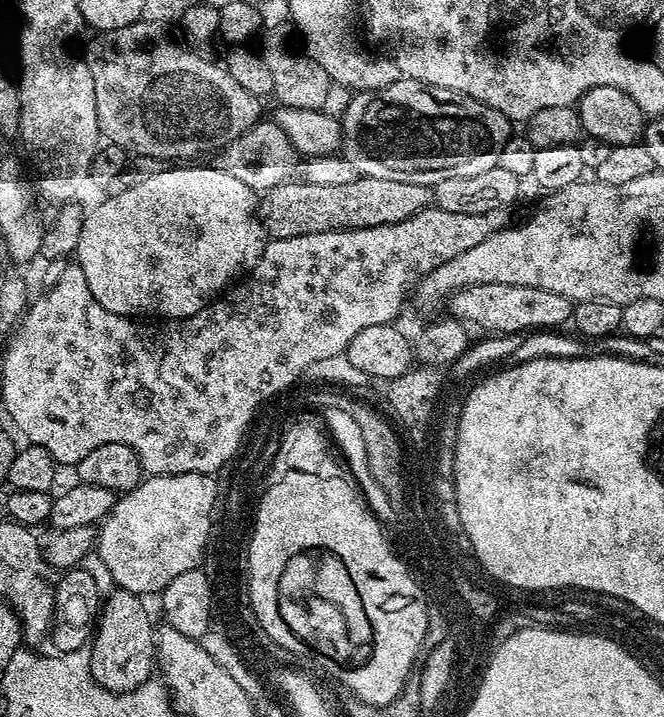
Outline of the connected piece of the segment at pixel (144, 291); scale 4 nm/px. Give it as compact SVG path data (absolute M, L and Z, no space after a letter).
M165 166L162 174L146 178L139 186L108 194L85 218L80 234L74 238L74 260L86 274L90 294L106 310L133 318L184 320L211 304L260 261L266 233L260 221L257 193L218 166L192 167L196 166Z

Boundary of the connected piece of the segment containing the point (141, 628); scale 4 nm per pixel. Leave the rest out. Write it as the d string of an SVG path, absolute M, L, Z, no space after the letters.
M117 589L116 591L113 591L112 593L109 593L107 595L104 605L101 607L98 625L97 628L95 629L88 653L90 655L90 670L93 679L95 680L96 683L104 687L104 689L106 689L108 692L115 692L116 694L132 692L135 689L141 687L141 685L147 683L151 679L150 674L152 672L152 668L154 672L157 659L157 655L155 652L156 626L153 626L152 618L145 604L147 603L141 597L136 596L133 592L126 591L124 589Z

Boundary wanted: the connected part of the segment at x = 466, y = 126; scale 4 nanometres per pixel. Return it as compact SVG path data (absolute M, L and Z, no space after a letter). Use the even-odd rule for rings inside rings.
M407 78L395 80L377 92L356 92L339 119L342 155L359 175L429 186L442 182L442 178L470 178L470 174L497 167L502 146L514 132L513 121L498 110L469 96Z

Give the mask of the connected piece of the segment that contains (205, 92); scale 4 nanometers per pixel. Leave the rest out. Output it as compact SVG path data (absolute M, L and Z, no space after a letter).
M139 19L130 26L122 26L116 32L109 32L103 37L101 44L96 44L92 48L92 56L88 60L88 68L92 71L94 78L94 102L98 110L98 122L100 123L101 137L107 143L117 144L123 148L125 153L138 156L149 156L158 158L165 162L192 162L195 156L204 156L207 152L219 153L221 148L225 148L234 138L238 138L246 130L250 130L261 119L261 101L254 94L246 94L234 78L225 70L223 63L207 60L204 56L199 56L196 52L191 52L188 48L183 48L180 44L172 44L172 40L163 32L165 30L159 23L148 23L144 19Z

